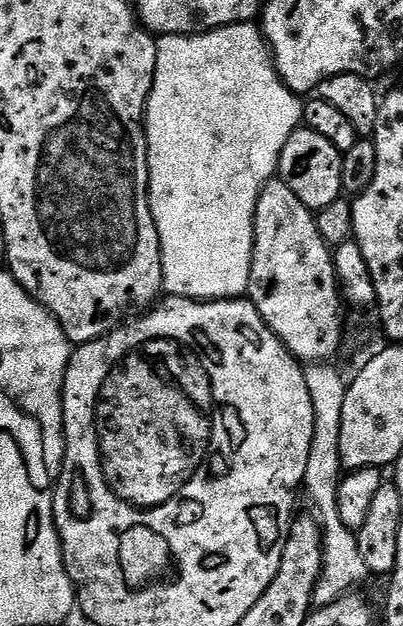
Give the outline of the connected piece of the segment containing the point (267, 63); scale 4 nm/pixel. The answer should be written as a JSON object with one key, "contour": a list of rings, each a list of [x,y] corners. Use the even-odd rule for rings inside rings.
{"contour":[[[255,22],[251,23],[235,23],[229,27],[219,27],[217,31],[207,31],[201,35],[166,35],[157,42],[156,52],[158,53],[158,61],[156,62],[156,72],[154,73],[154,85],[152,92],[148,98],[148,110],[146,112],[146,134],[148,137],[148,204],[152,210],[154,217],[154,225],[158,229],[158,237],[160,238],[160,252],[162,253],[162,265],[164,266],[164,291],[169,296],[179,297],[181,299],[198,299],[201,301],[211,301],[214,299],[235,299],[243,296],[248,289],[248,282],[250,281],[250,265],[252,264],[252,250],[254,249],[254,217],[256,216],[256,206],[258,205],[258,197],[260,190],[268,184],[268,180],[277,174],[276,166],[280,163],[280,171],[278,171],[279,178],[287,185],[296,197],[304,205],[313,211],[325,208],[334,200],[338,199],[343,192],[341,183],[341,167],[343,154],[334,149],[330,145],[326,137],[322,137],[320,133],[310,130],[305,127],[300,127],[302,123],[302,116],[304,114],[304,103],[301,96],[294,94],[287,85],[282,81],[282,77],[276,72],[276,62],[272,60],[272,53],[268,46],[268,42],[264,40],[264,32]]]}

